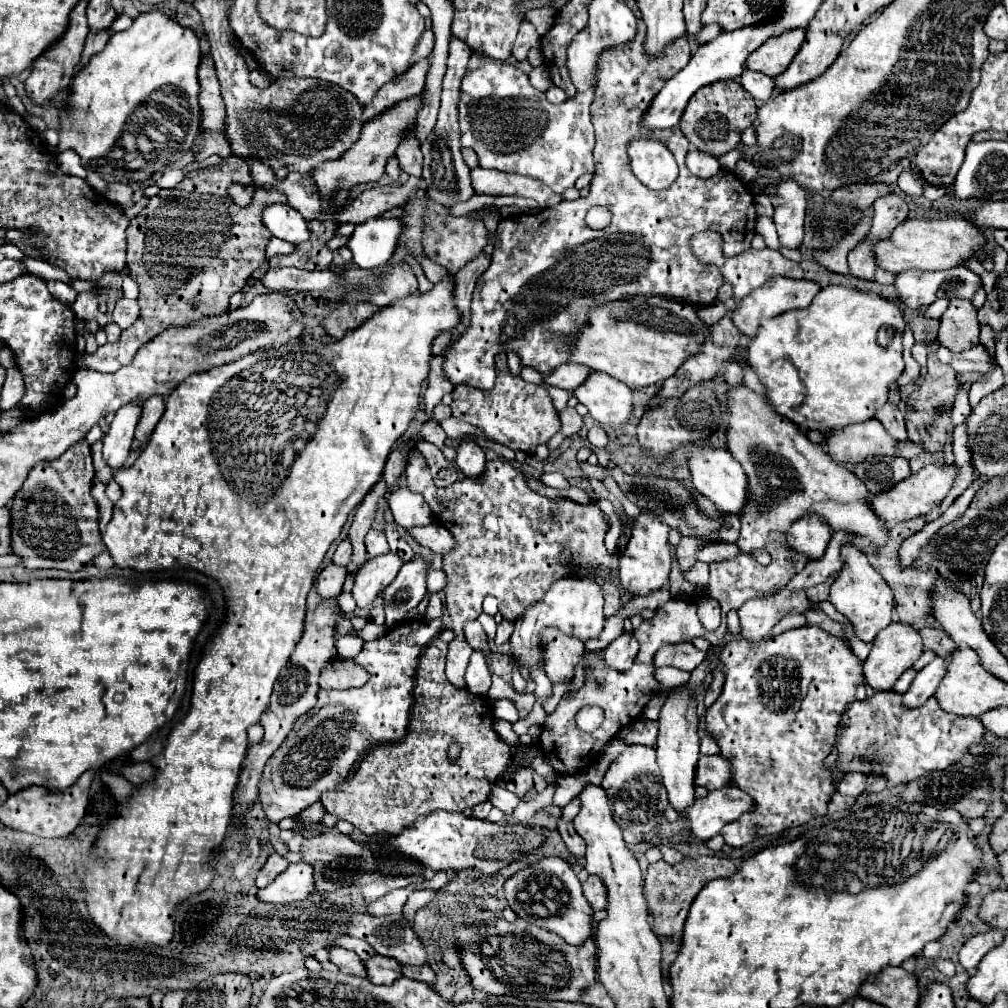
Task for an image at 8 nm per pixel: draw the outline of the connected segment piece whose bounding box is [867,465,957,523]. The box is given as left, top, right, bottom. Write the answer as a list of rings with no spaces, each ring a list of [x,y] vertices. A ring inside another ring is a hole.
[[[925,465],[917,473],[909,475],[909,479],[903,479],[897,483],[897,487],[891,487],[889,491],[883,491],[881,495],[867,495],[869,505],[873,505],[873,511],[881,521],[909,521],[915,517],[925,517],[927,511],[937,507],[943,497],[949,493],[953,479],[957,477],[957,467],[945,467],[945,465]]]

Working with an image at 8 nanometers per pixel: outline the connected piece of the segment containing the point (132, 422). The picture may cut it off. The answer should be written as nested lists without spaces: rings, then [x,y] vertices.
[[[127,403],[115,413],[107,435],[103,437],[103,457],[111,469],[121,469],[125,465],[141,409],[143,407],[137,403]]]

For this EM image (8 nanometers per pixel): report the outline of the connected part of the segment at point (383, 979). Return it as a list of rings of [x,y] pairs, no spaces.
[[[373,955],[371,959],[363,961],[363,965],[367,969],[367,979],[373,985],[389,985],[397,977],[401,977],[401,965],[395,959],[389,959],[389,957]]]

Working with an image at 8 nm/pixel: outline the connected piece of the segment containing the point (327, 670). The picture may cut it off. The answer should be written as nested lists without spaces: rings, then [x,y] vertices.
[[[335,657],[331,663],[325,663],[319,687],[321,689],[349,689],[349,687],[363,687],[367,683],[369,675],[363,667],[357,667],[351,659]]]

